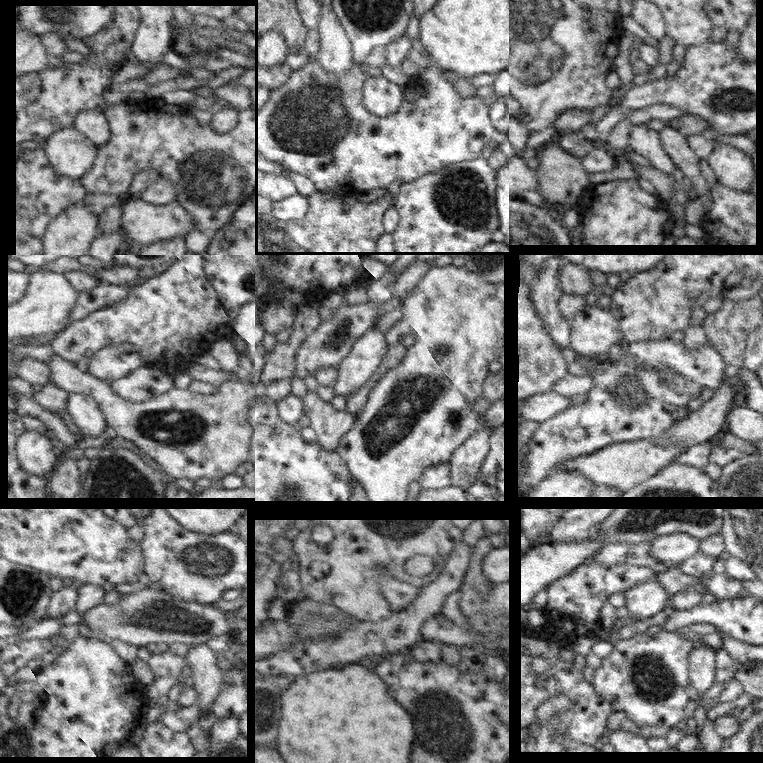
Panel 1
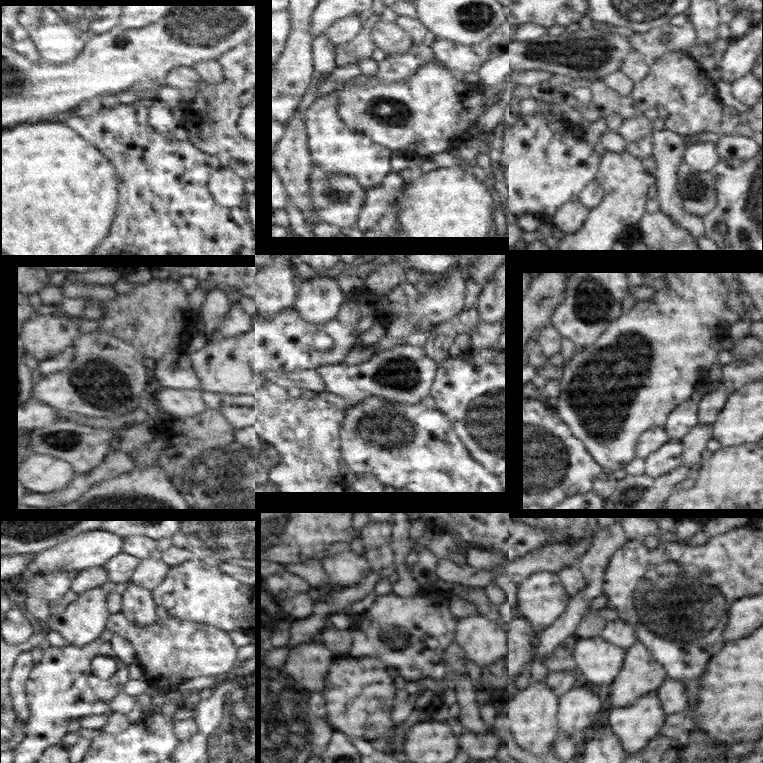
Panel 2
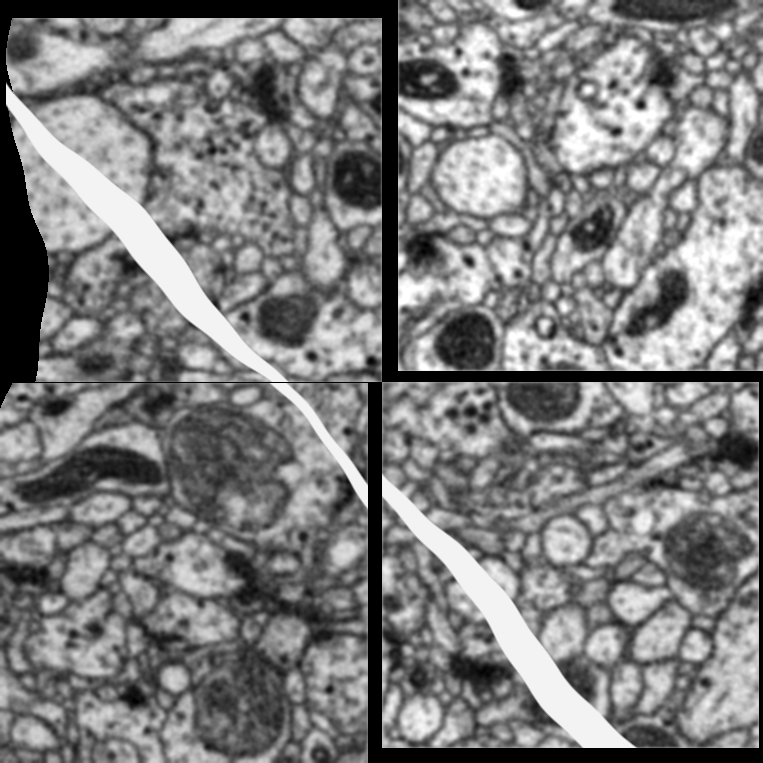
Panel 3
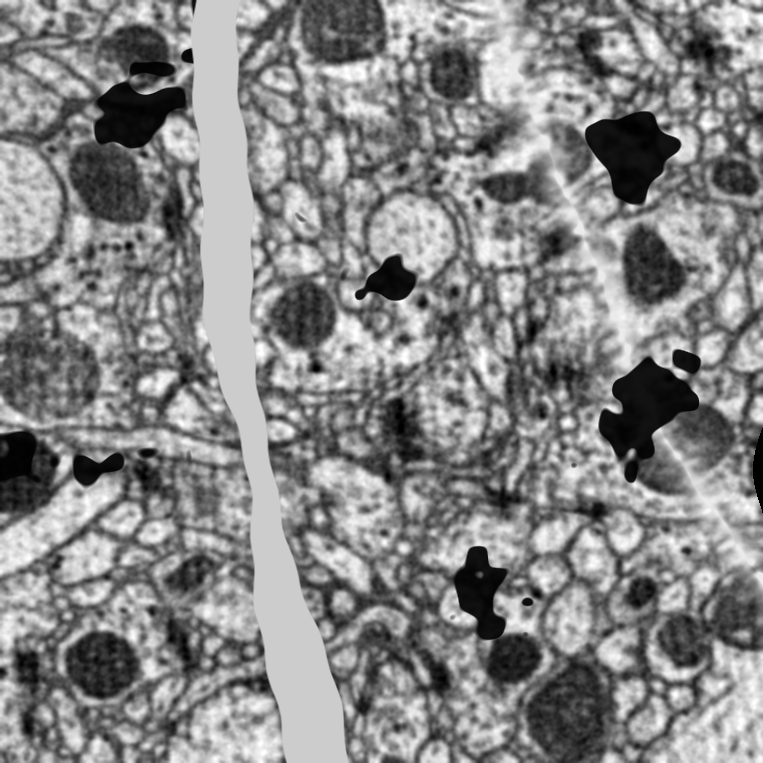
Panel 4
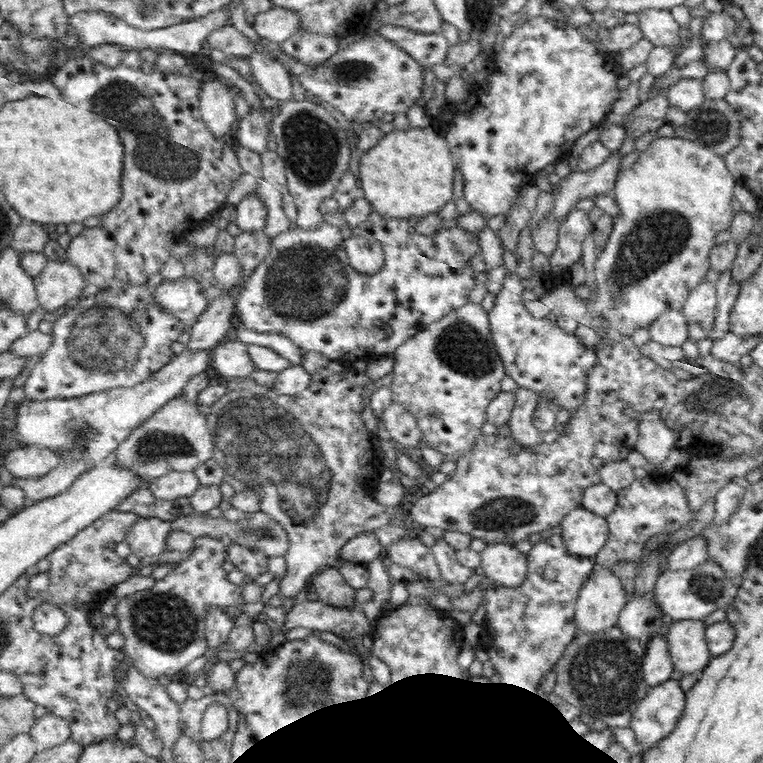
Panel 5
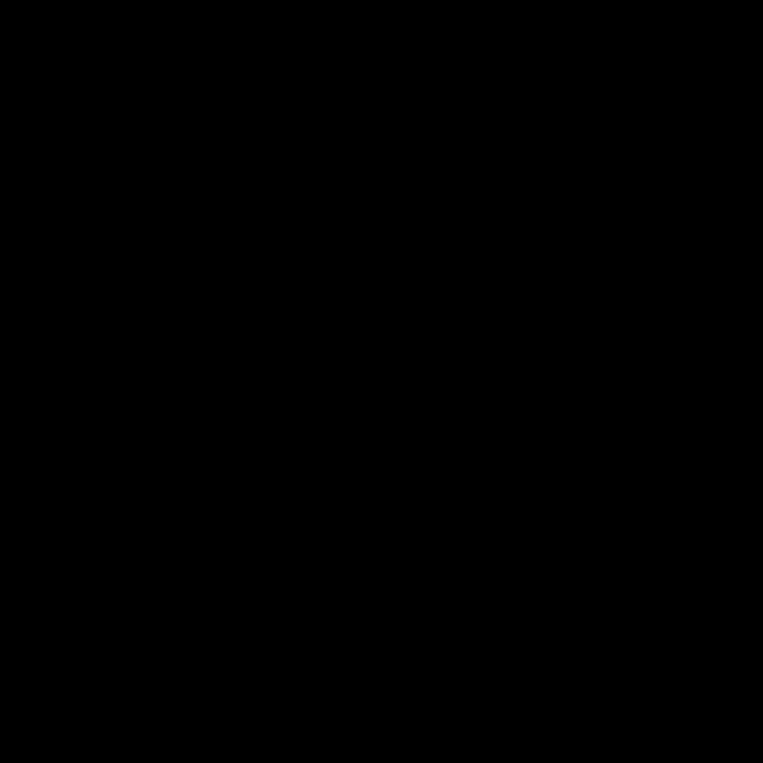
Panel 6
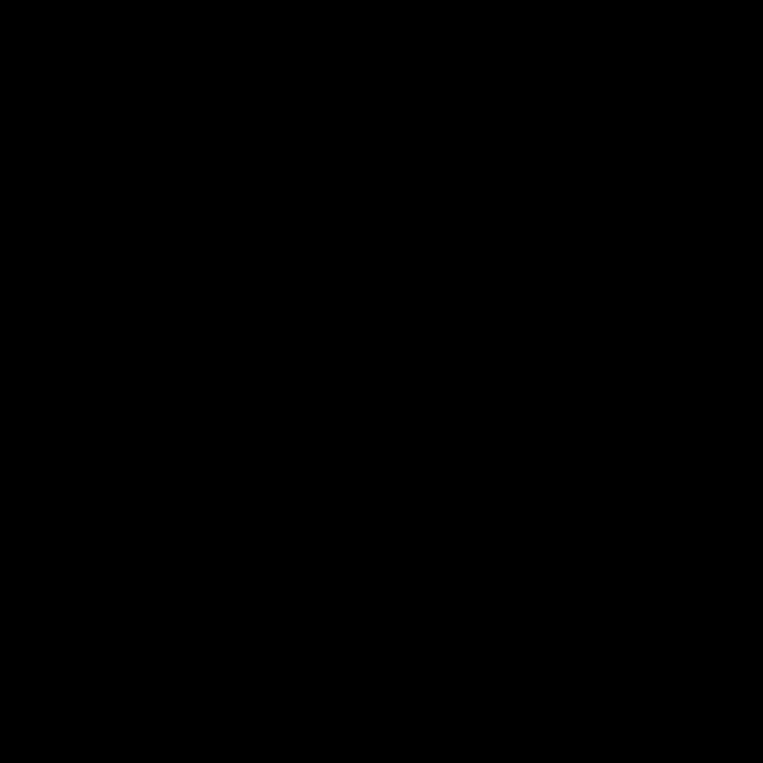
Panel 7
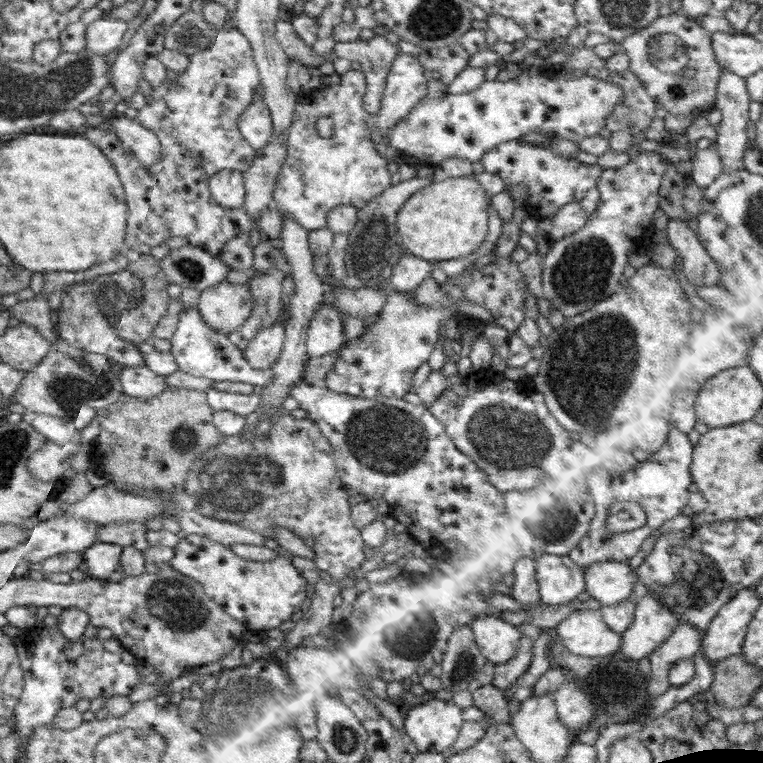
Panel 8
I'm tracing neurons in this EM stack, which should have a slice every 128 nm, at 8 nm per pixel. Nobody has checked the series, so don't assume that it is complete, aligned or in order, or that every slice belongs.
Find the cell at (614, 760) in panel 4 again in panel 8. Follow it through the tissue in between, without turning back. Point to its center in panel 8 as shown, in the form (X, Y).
(685, 642)

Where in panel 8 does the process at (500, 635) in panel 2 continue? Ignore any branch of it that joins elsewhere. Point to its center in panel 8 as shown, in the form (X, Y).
(498, 640)

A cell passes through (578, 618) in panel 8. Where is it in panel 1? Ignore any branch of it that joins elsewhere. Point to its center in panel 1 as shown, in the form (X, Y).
(145, 222)

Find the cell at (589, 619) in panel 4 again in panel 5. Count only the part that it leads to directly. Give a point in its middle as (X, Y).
(601, 603)

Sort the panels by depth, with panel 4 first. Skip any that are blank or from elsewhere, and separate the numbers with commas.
4, 5, 1, 3, 2, 8

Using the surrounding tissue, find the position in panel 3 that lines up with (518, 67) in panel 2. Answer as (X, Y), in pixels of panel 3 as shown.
(592, 22)

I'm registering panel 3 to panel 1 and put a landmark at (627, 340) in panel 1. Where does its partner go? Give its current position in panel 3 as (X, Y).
(72, 320)

